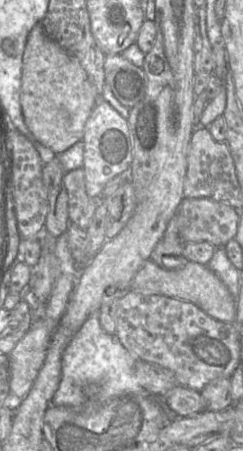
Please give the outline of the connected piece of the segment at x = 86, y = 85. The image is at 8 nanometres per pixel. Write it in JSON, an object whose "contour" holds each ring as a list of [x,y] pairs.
{"contour":[[[42,22],[37,23],[28,34],[24,54],[22,57],[22,87],[21,87],[21,96],[20,96],[20,102],[21,102],[25,123],[28,129],[32,132],[32,134],[36,138],[36,140],[39,141],[45,147],[51,149],[56,155],[63,153],[64,151],[72,147],[74,144],[76,144],[78,141],[82,140],[86,121],[89,118],[94,106],[99,100],[101,100],[101,98],[98,96],[96,89],[89,81],[87,73],[82,68],[78,59],[73,55],[69,54],[59,44],[57,44],[55,41],[51,40],[47,36],[44,27],[42,25]]]}

